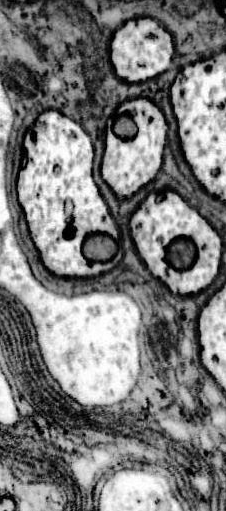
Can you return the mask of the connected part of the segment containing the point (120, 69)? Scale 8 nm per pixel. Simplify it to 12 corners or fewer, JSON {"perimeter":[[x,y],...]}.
{"perimeter":[[150,17],[126,21],[110,41],[124,83],[162,75],[172,35]]}

